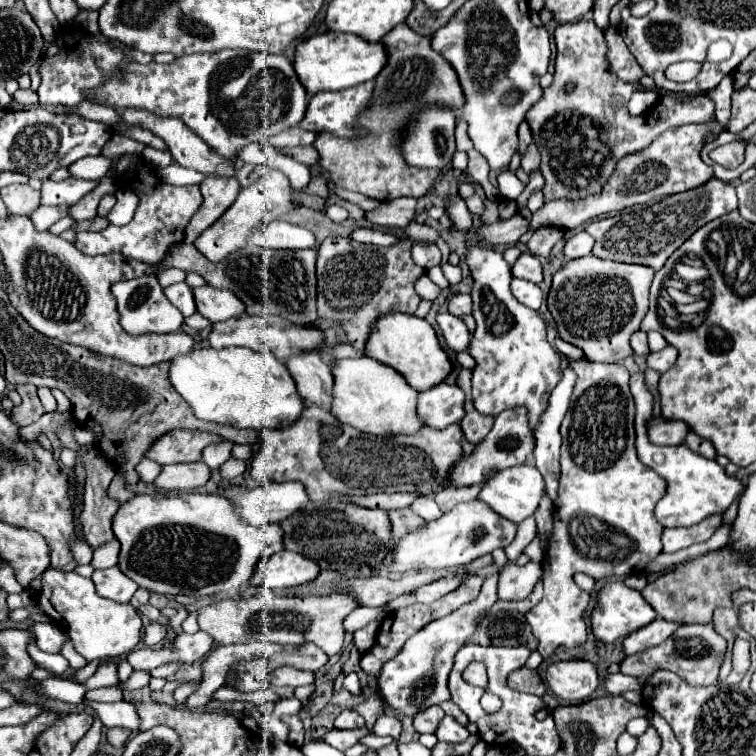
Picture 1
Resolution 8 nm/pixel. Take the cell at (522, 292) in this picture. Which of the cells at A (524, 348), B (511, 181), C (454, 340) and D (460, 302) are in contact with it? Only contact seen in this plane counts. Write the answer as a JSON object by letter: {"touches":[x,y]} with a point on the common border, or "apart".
{"A":{"touches":[520,301]},"B":"apart","C":"apart","D":"apart"}

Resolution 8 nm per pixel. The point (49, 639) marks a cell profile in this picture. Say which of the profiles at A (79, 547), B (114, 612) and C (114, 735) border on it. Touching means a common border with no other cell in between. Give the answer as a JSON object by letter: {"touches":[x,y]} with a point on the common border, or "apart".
{"A":"apart","B":{"touches":[60,628]},"C":"apart"}

